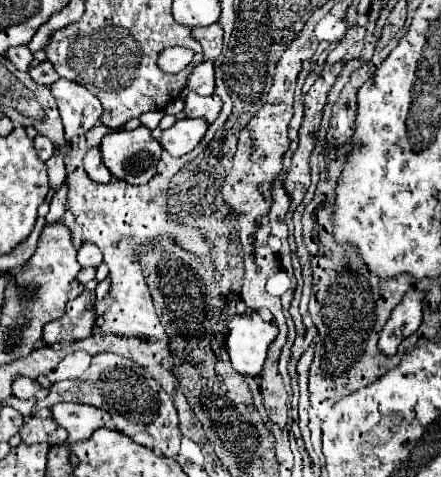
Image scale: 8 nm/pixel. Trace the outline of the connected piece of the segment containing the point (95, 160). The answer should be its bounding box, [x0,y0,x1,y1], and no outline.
[84,148,112,184]

